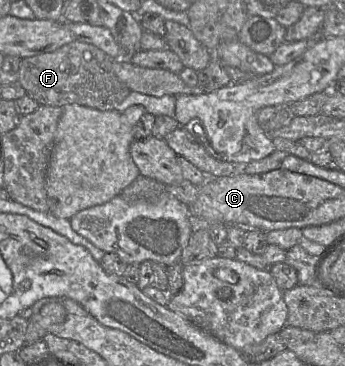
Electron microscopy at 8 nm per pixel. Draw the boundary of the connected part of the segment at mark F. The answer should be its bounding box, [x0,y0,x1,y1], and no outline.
[18,40,131,111]

